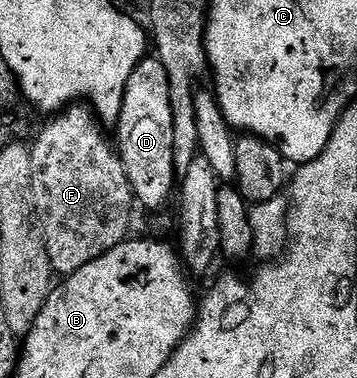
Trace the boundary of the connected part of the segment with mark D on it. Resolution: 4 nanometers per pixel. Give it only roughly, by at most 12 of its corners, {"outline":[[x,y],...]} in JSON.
{"outline":[[146,56],[127,79],[115,141],[134,198],[174,196],[167,71]]}

